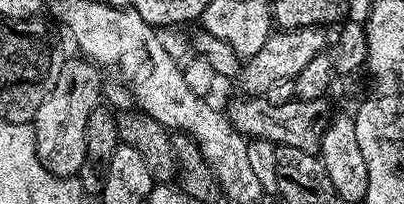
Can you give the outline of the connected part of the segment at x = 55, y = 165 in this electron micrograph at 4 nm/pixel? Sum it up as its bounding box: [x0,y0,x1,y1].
[32,59,104,177]

